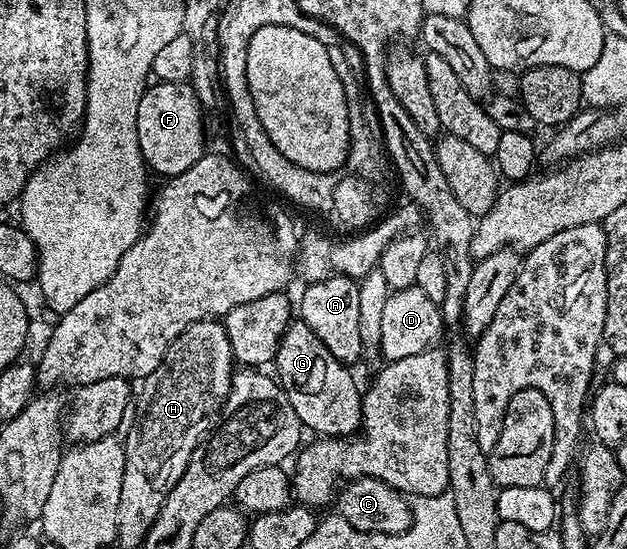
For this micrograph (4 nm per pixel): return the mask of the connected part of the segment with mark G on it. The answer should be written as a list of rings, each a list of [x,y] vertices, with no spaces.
[[[290,322],[277,349],[276,366],[276,381],[285,391],[291,408],[295,408],[295,416],[299,416],[302,427],[309,429],[310,426],[314,435],[326,438],[343,438],[360,431],[362,391],[357,390],[357,382],[349,371],[352,369],[327,352],[327,344],[311,332],[306,322]]]

